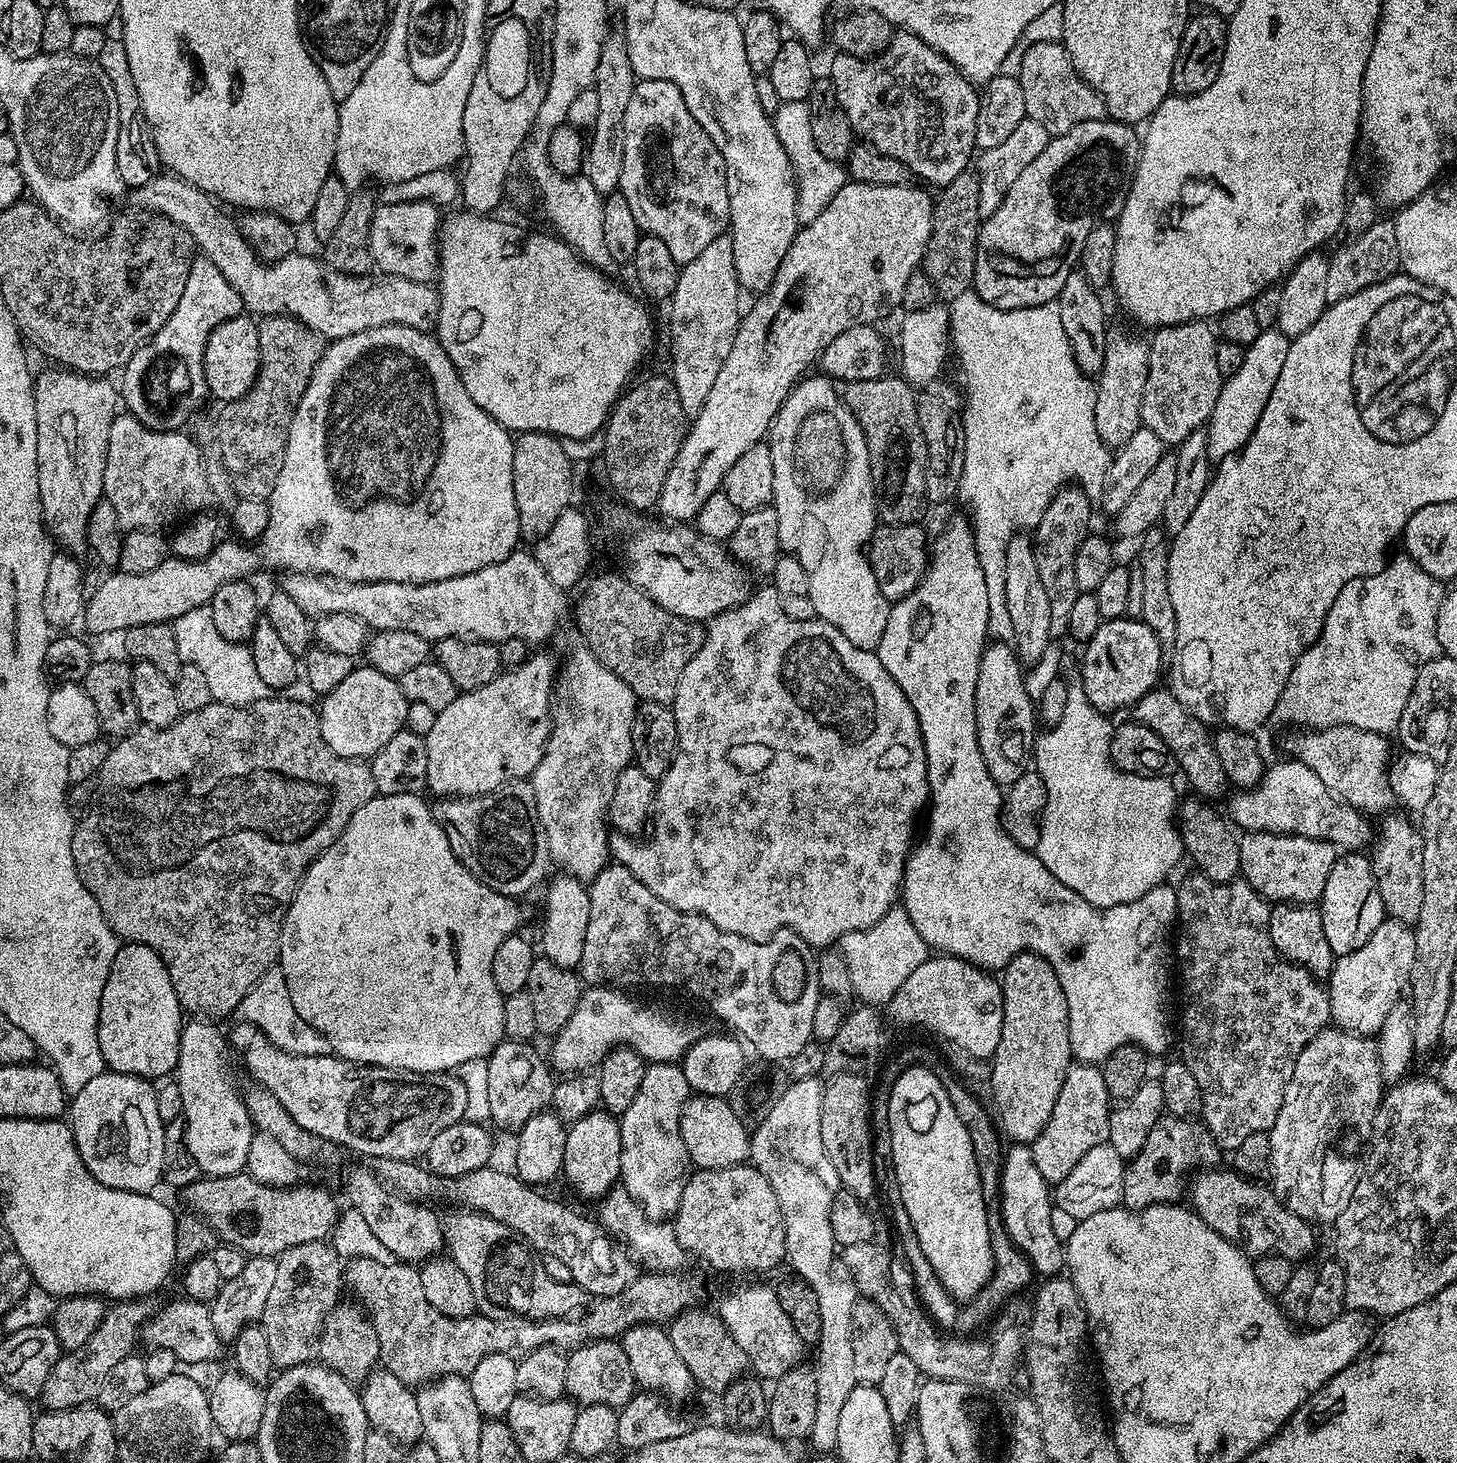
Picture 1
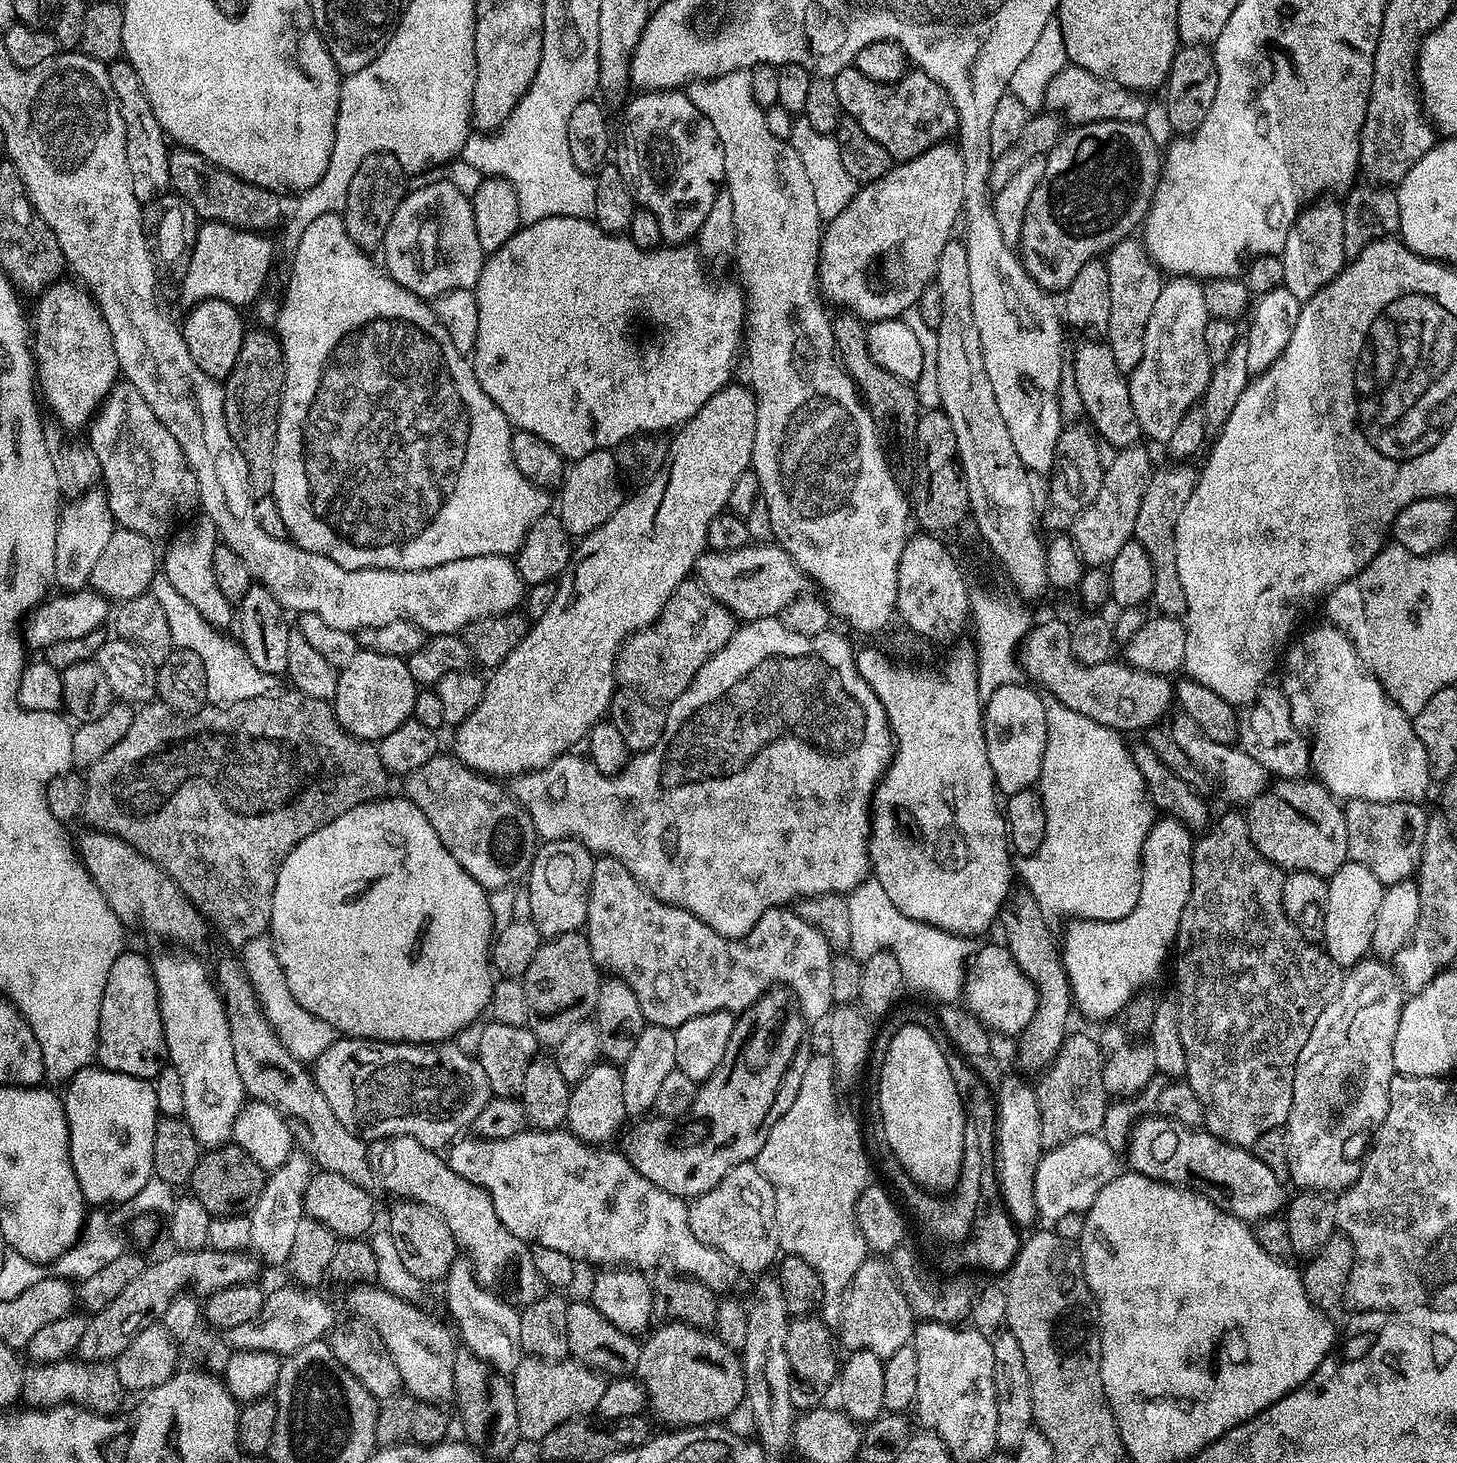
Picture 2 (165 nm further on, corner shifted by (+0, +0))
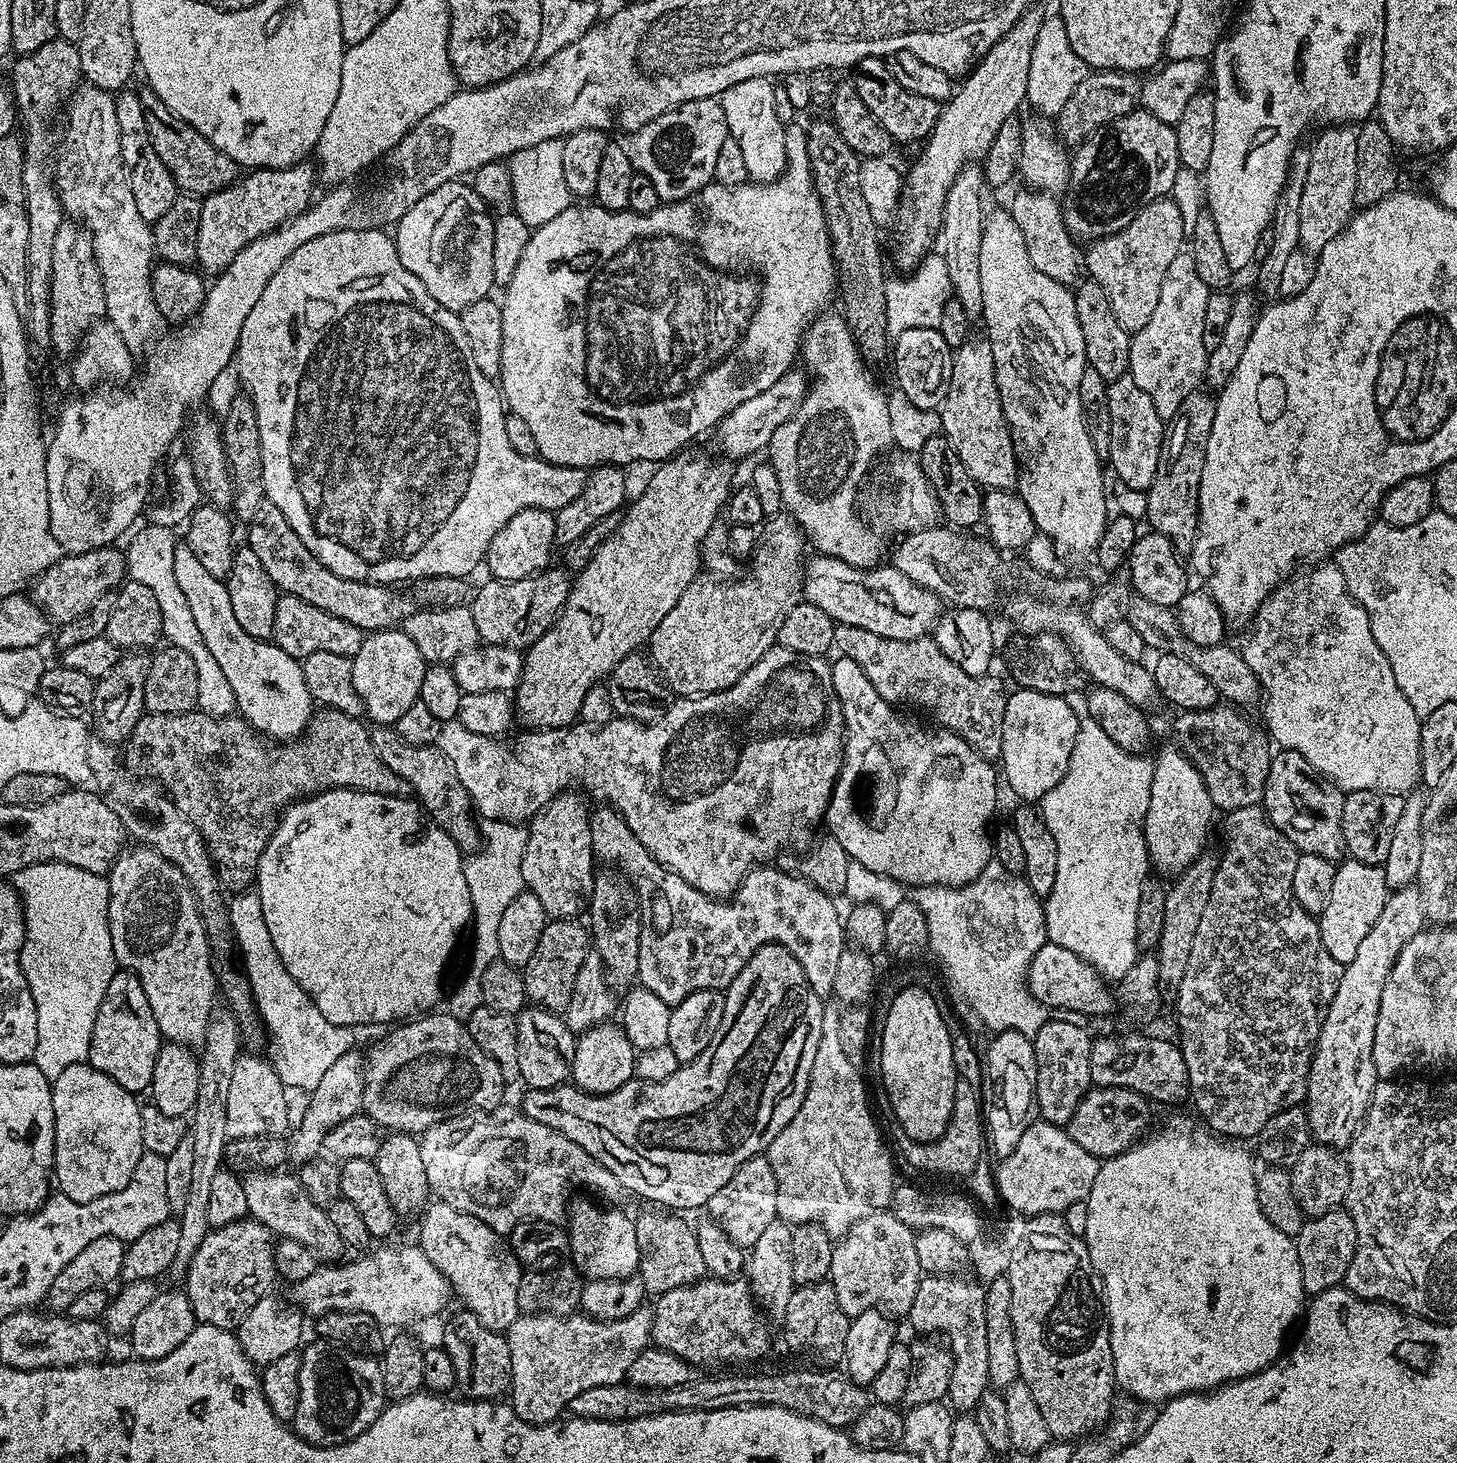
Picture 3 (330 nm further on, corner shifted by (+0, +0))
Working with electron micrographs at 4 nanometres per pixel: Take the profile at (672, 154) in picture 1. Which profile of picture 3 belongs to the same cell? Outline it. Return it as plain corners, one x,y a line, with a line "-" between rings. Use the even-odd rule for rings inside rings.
707,96
698,101
691,100
680,104
668,112
663,112
658,118
646,122
646,126
631,133
629,140
632,141
627,141
626,147
633,169
639,175
650,178
650,182
654,182
654,190
658,190
661,201
671,202
686,200
698,190
713,183
712,175
714,165
718,163
718,149
722,146
722,142
726,142
728,136
726,114
722,114
719,99

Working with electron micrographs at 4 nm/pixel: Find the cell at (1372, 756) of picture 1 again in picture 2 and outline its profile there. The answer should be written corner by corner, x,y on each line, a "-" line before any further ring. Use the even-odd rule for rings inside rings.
1279,686
1261,688
1245,712
1248,713
1240,716
1239,748
1250,754
1250,758
1254,758
1254,762
1261,764
1273,777
1286,780
1307,777
1312,768
1312,749
1305,733
1292,721
1284,689

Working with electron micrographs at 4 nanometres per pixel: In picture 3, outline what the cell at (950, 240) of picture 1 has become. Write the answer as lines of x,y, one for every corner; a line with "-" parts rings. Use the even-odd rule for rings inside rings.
1089,71
1088,76
1078,82
1078,90
1070,94
1070,102
1066,102
1066,106
1062,106
1062,110
1054,118
1057,137
1065,145
1079,146
1099,128
1105,128
1110,122
1133,111
1140,104
1141,87
1141,77
1135,72

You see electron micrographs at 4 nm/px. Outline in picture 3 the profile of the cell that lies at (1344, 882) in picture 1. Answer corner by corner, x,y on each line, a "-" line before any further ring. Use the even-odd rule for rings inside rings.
1351,858
1345,859
1337,867
1330,902
1326,902
1326,910
1318,917
1322,946
1330,950
1330,958
1343,965
1354,962
1359,944
1365,940
1366,934
1370,934
1374,922
1378,922
1378,914
1382,914
1382,906
1386,906
1389,895
1383,867

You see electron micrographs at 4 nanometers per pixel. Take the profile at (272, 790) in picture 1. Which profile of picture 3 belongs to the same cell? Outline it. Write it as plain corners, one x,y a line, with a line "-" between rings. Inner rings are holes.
321,707
313,715
312,719
309,720
307,726
304,727
304,731
299,736
289,739
287,742
277,742
275,739
257,732
239,714
233,714
231,716
207,716
206,713
199,710
178,713
176,715
149,712
141,718
138,726
134,726
131,736
128,737
126,741
126,756
129,761
131,761
130,759
137,760
148,771
145,773
149,777
159,780
164,785
168,795
171,796
172,801
178,806
178,810
182,810
192,819
194,826
202,834
204,843
208,845
208,853
212,855
212,860
219,875
221,885
225,889
244,890
255,881
256,870
260,867
262,850
266,850
266,846
270,842
270,838
274,834
277,824
280,822
281,815
288,805
296,803
297,800
315,796
317,792
326,792
329,788
353,788
359,792
382,794
383,796
403,796
405,798
412,796
410,782
406,782
406,778
402,778
402,774
394,774
394,770
390,770
390,766
386,766
386,762
382,762
382,758
378,758
378,750
374,750
372,733
367,727
364,729
363,723
365,724
363,719
351,716
350,714
342,714
342,710

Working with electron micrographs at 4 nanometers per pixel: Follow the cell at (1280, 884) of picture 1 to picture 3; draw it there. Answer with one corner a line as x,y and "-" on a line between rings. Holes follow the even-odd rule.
1280,750
1273,755
1264,787
1262,807
1272,823
1301,854
1318,854
1333,862
1345,859
1342,806
1345,793
1302,758
1302,754

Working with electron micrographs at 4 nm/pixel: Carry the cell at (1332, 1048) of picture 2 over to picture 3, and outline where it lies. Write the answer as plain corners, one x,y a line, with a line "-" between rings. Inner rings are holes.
1405,886
1393,891
1386,906
1382,906
1382,914
1378,914
1378,922
1374,922
1370,934
1366,934
1365,940
1359,944
1358,954
1354,954
1354,962
1344,965
1338,990
1330,1002
1324,1021
1320,1024
1320,1037
1316,1043
1316,1052
1312,1055
1312,1066
1308,1075
1306,1107
1312,1140
1315,1143
1337,1150
1347,1149
1363,1124
1364,1116
1368,1113
1368,1104
1372,1100
1372,1092
1378,1083
1374,1070
1374,1026
1378,1026
1382,990
1386,986
1386,978
1390,978
1390,970
1398,954
1402,954
1402,946
1406,946
1406,942
1410,942
1414,934
1425,931
1425,928
1424,903
1419,887

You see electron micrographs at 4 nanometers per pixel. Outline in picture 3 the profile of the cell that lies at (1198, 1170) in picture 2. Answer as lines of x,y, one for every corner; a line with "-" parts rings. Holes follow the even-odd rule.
1093,1086
1088,1089
1082,1102
1078,1102
1078,1110
1074,1110
1066,1131
1070,1138
1074,1138
1074,1142
1078,1142
1078,1146
1082,1146
1082,1150
1098,1158
1117,1156
1131,1148
1149,1131
1152,1112
1148,1108
1151,1108
1150,1101
1134,1090

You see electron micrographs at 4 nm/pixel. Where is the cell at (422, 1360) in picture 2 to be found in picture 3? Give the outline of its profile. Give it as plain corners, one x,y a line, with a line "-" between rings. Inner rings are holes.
252,1170
249,1172
252,1173
243,1177
248,1216
266,1225
269,1232
277,1237
302,1242
302,1246
316,1253
321,1261
335,1261
332,1259
342,1251
338,1230
334,1230
327,1211
316,1205
314,1198
310,1198
310,1194
306,1194
299,1175
292,1173
291,1176
288,1170

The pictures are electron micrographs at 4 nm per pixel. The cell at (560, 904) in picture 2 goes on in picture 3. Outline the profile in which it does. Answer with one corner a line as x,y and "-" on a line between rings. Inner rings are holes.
562,791
527,825
528,841
526,854
522,854
522,878
525,889
542,902
542,910
546,910
550,918
579,917
592,895
594,857
588,821
590,804
587,802
579,791

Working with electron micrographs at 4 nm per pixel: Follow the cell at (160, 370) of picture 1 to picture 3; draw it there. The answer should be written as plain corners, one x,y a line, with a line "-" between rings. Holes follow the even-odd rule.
305,162
285,168
258,168
241,175
228,188
203,197
198,218
196,264
205,273
219,274
234,262
238,250
307,210
314,200
312,191
318,185
317,169
310,165

